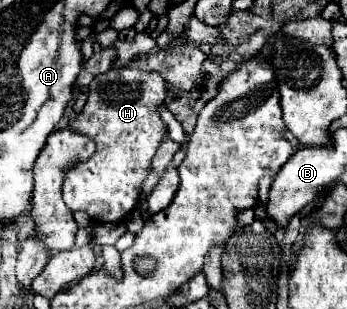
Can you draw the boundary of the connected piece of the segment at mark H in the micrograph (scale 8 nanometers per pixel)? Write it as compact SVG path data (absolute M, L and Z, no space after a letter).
M118 67L92 79L88 101L80 117L70 121L70 127L74 133L92 137L96 153L84 165L76 165L66 173L64 203L70 211L86 211L98 223L118 223L130 215L152 157L166 135L166 125L156 111L164 99L166 81L156 71Z

